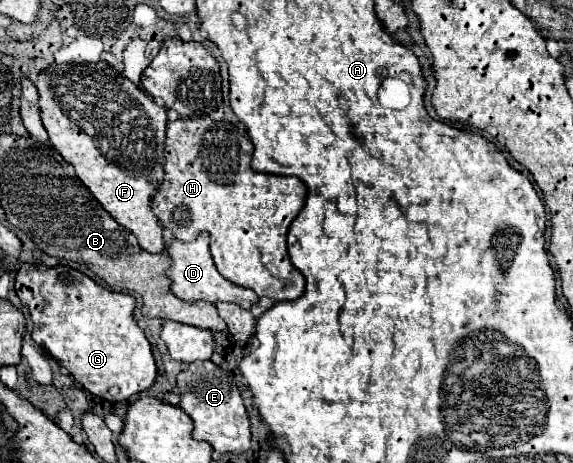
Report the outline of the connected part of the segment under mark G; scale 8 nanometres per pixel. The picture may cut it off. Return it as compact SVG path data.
M22 264L16 276L16 294L22 304L28 306L34 330L32 340L42 346L52 358L58 360L60 366L68 368L68 372L80 382L90 394L104 398L108 402L124 402L142 390L148 390L156 380L156 362L152 356L152 346L142 328L138 328L134 320L136 300L130 294L110 292L96 284L90 276L66 268L46 268L46 266L28 266Z

